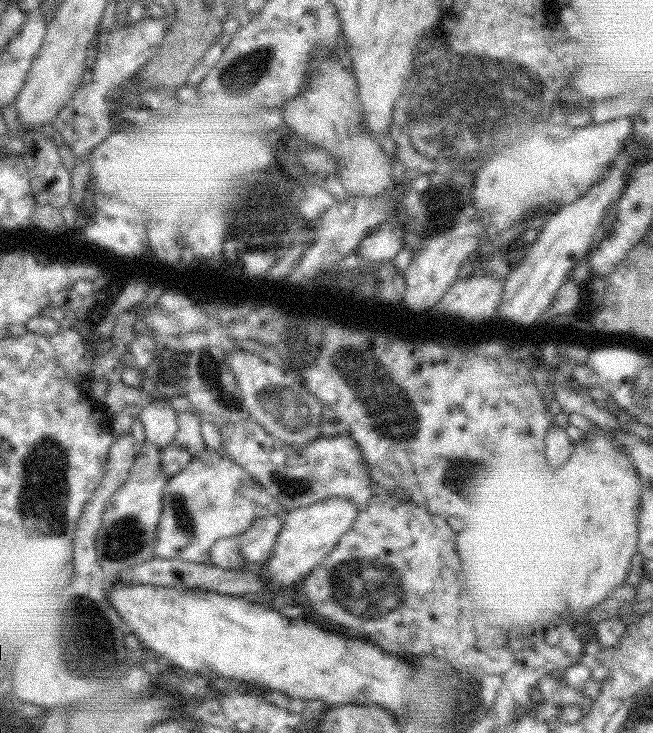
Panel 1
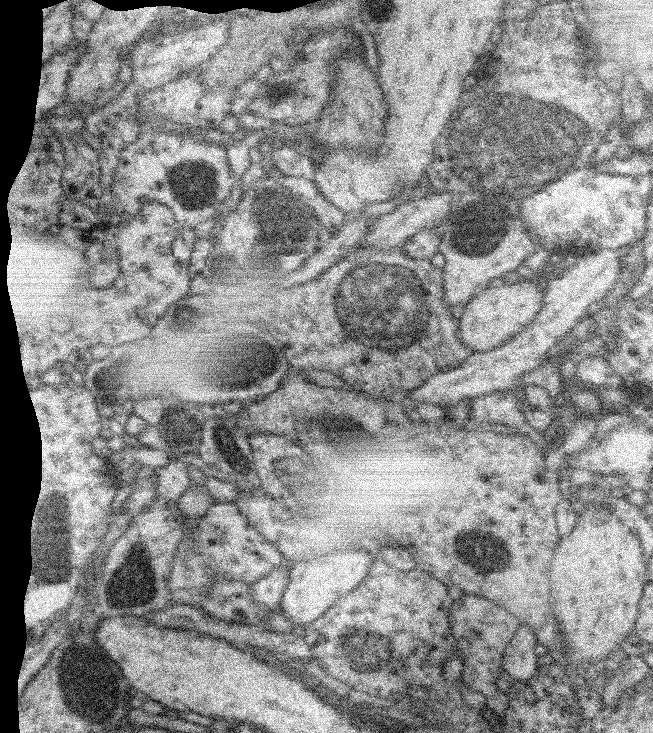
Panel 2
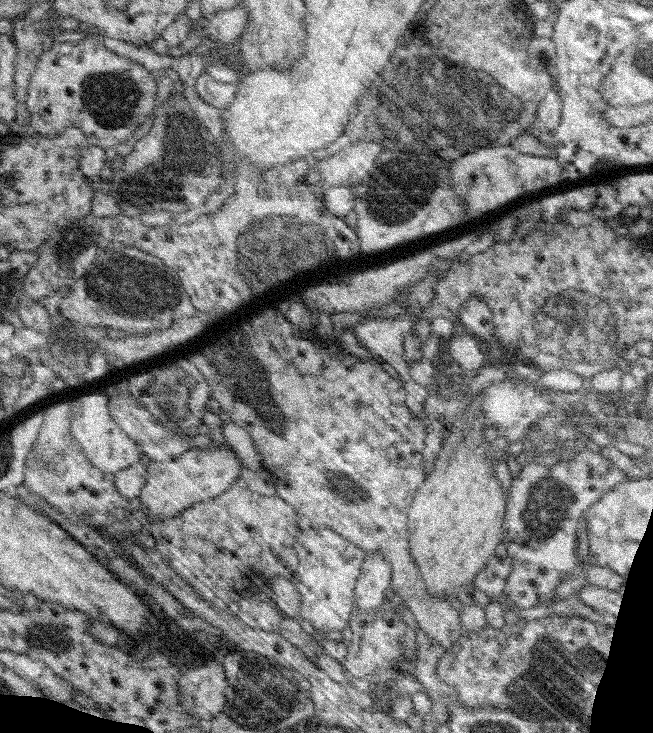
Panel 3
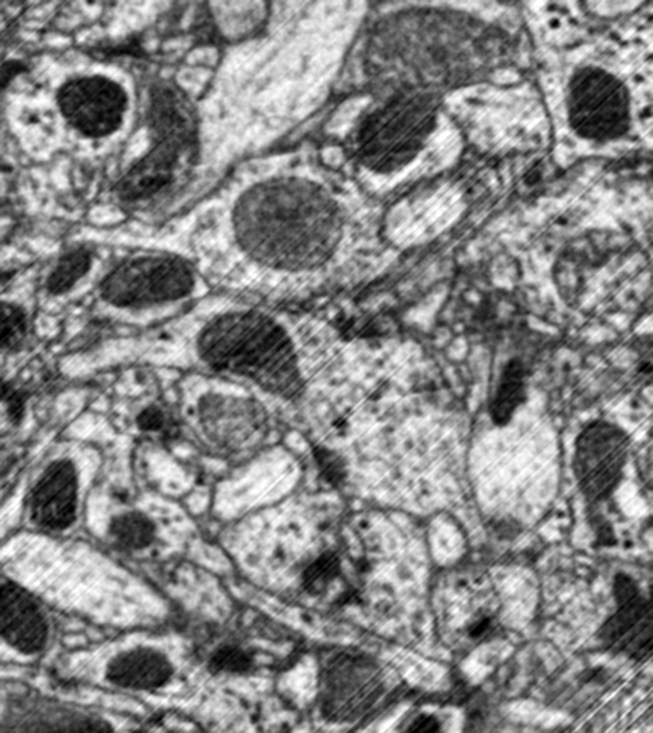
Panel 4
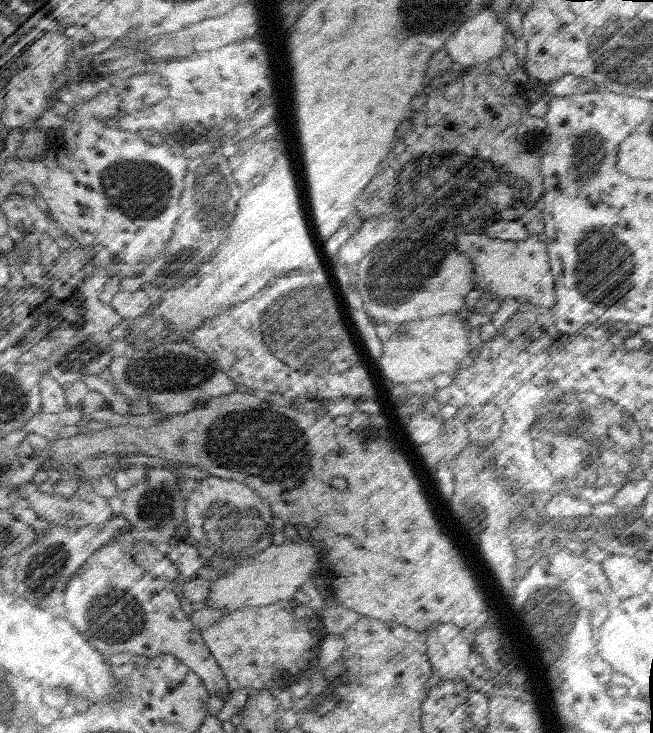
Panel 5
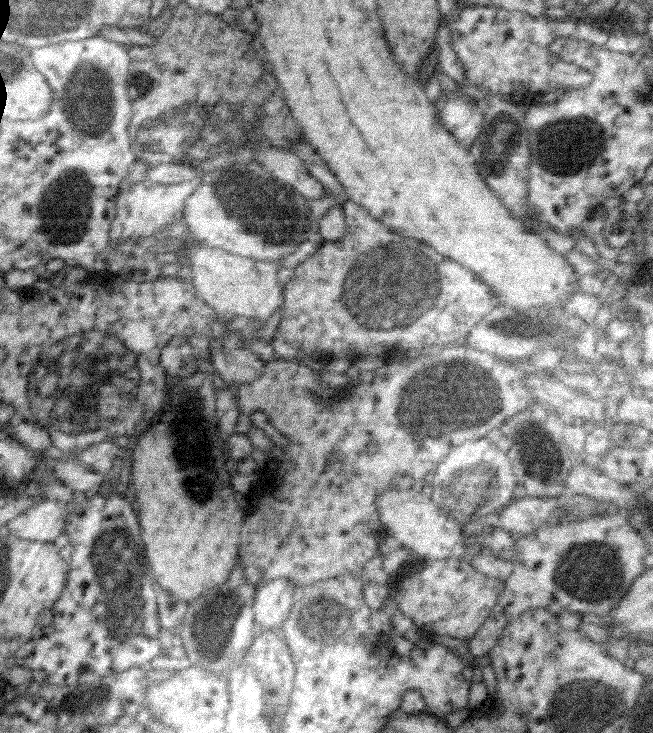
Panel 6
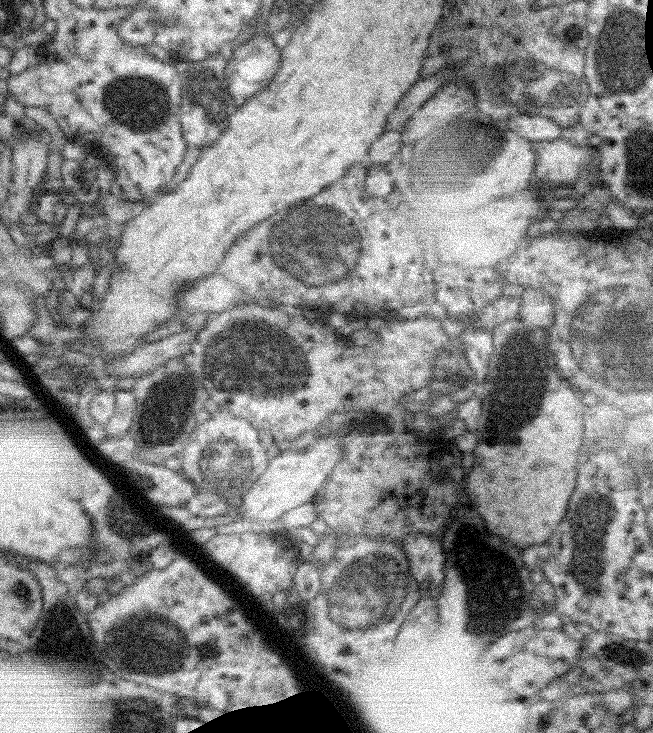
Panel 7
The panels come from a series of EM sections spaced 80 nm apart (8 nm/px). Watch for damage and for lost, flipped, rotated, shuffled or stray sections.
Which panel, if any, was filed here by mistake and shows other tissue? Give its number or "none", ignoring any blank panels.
none

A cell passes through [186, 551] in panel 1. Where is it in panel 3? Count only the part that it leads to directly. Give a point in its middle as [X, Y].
[103, 441]

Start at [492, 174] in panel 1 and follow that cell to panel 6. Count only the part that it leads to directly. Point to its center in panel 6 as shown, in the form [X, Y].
[143, 209]

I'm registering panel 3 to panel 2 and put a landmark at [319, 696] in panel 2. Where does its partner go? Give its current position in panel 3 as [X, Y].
[159, 605]

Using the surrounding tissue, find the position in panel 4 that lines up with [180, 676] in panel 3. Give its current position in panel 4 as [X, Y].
[269, 681]

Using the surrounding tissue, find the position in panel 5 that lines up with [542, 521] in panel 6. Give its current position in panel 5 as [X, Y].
[161, 565]

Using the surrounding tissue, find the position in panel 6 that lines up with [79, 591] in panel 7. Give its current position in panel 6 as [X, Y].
[646, 651]

